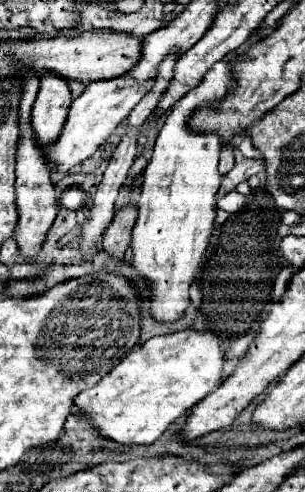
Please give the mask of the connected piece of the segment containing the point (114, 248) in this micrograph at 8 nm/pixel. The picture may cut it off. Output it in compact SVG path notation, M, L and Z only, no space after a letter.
M127 201L123 207L119 207L119 211L115 211L111 227L107 227L107 231L103 233L103 249L117 257L123 257L131 241L135 219L137 219L137 209L135 205L131 205L131 201Z

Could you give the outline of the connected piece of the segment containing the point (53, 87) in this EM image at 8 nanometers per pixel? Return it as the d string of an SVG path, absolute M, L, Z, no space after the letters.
M43 75L31 113L35 139L43 147L59 137L71 101L73 97L69 83L63 83L63 79L55 79L55 75Z

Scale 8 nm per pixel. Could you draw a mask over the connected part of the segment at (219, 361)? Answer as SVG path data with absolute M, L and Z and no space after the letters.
M183 329L171 335L155 335L143 345L135 345L95 387L79 393L75 403L81 413L91 417L103 437L125 445L151 445L177 417L221 383L225 365L221 345L223 339L213 331Z

